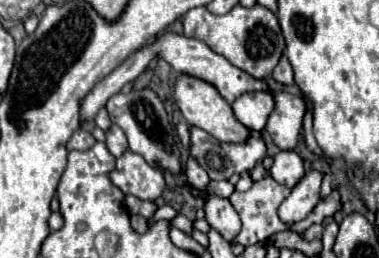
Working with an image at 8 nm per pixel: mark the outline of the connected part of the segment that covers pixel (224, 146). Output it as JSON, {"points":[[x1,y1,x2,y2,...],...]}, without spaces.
{"points":[[190,126,190,156,196,156,196,162,208,172,210,178,228,180,232,174,242,174,244,170,254,168,266,156,266,144,264,144,262,132,256,132,256,130,250,130,246,142,228,144,228,142,216,140,212,134,204,132,202,128]]}

